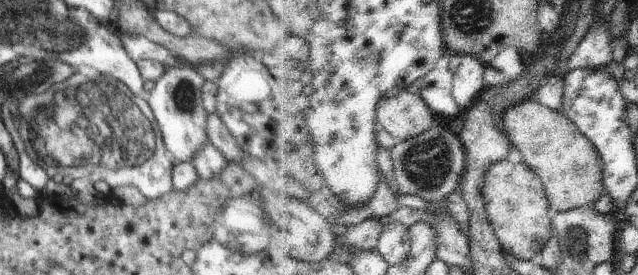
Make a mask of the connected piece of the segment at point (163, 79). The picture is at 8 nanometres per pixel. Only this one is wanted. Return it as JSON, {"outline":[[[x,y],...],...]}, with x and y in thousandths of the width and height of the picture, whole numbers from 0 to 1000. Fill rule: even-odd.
{"outline":[[[279,222],[276,240],[243,295],[243,313],[227,360],[234,375],[243,436],[254,480],[257,524],[274,589],[301,589],[304,560],[317,545],[326,513],[326,407],[317,378],[317,316],[323,291],[299,233]]]}

